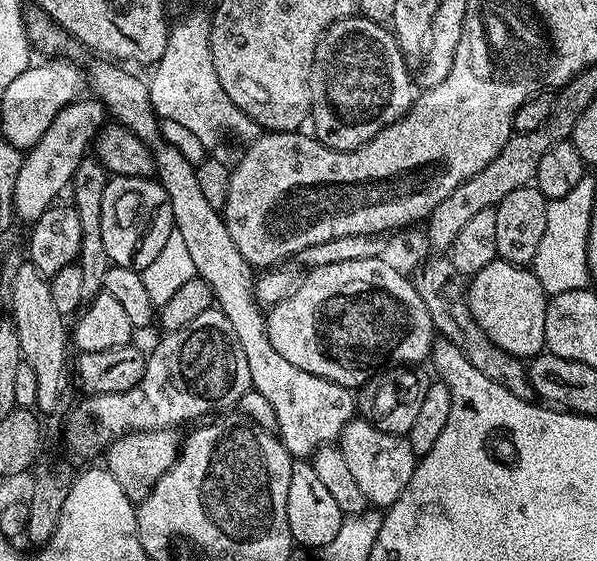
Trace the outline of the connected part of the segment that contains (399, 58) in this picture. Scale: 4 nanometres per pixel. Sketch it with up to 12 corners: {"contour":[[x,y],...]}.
{"contour":[[389,26],[318,40],[309,122],[325,147],[372,141],[416,98]]}

